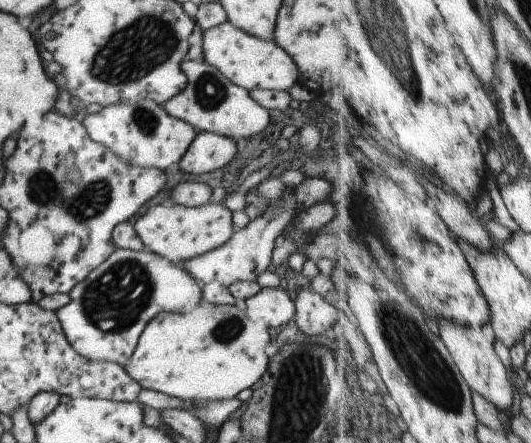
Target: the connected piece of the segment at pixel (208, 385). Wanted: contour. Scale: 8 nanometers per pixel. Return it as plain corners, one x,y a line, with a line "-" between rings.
200,300
196,307
185,313
159,312
153,316
122,368
141,388
162,392
166,396
189,401
233,399
240,390
254,386
263,375
269,361
264,347
269,341
268,329
251,316
246,302
215,305

